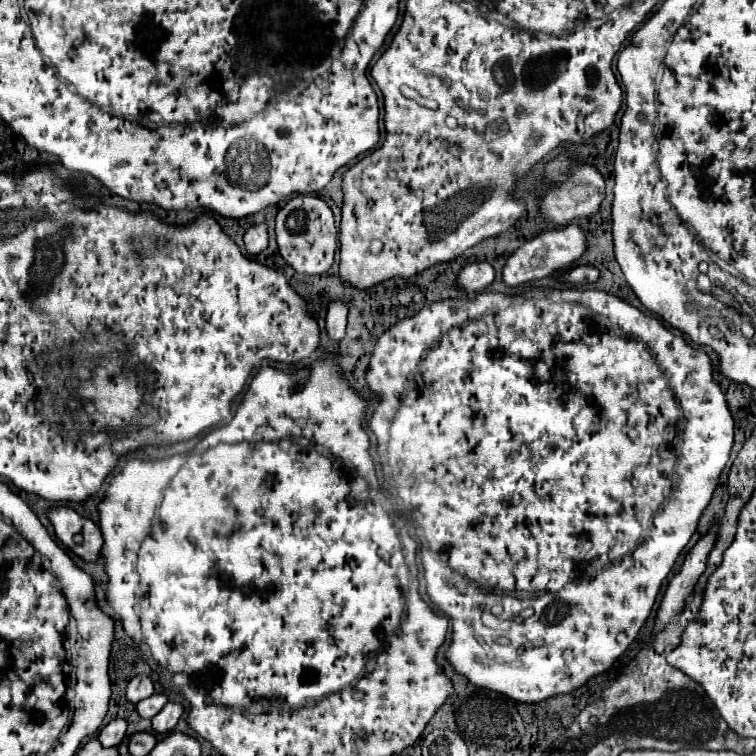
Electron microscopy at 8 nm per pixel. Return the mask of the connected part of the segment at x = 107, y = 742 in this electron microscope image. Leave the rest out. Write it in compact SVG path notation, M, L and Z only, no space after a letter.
M113 719L109 721L109 725L105 729L101 729L99 733L99 741L103 747L113 747L113 745L119 745L125 737L125 731L127 731L127 721L125 719Z

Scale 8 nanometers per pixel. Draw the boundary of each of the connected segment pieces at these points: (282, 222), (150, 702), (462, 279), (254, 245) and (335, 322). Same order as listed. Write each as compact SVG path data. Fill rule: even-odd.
M297 195L289 199L283 209L279 209L275 223L279 253L295 271L305 275L321 275L333 265L337 251L337 229L333 213L325 201L313 195Z
M153 693L151 697L147 697L147 699L137 703L137 713L141 717L145 717L145 719L151 719L163 709L165 703L167 703L167 695L165 693Z
M481 261L481 263L471 263L459 273L459 287L465 291L483 291L487 289L495 279L495 269L491 263Z
M257 223L257 225L249 227L245 233L245 245L251 255L257 255L263 249L267 249L267 241L269 241L269 233L267 233L265 223Z
M333 299L327 309L327 333L331 339L339 341L345 335L347 325L347 303L343 299Z

